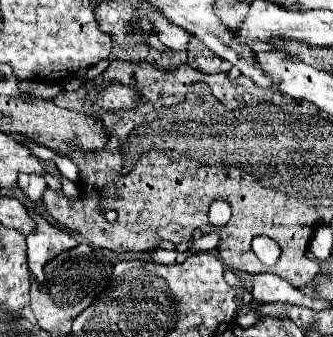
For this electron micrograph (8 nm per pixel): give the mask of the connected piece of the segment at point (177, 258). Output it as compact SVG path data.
M154 249L150 253L150 257L158 263L182 263L184 259L188 259L192 253L190 251L164 251L164 249Z

